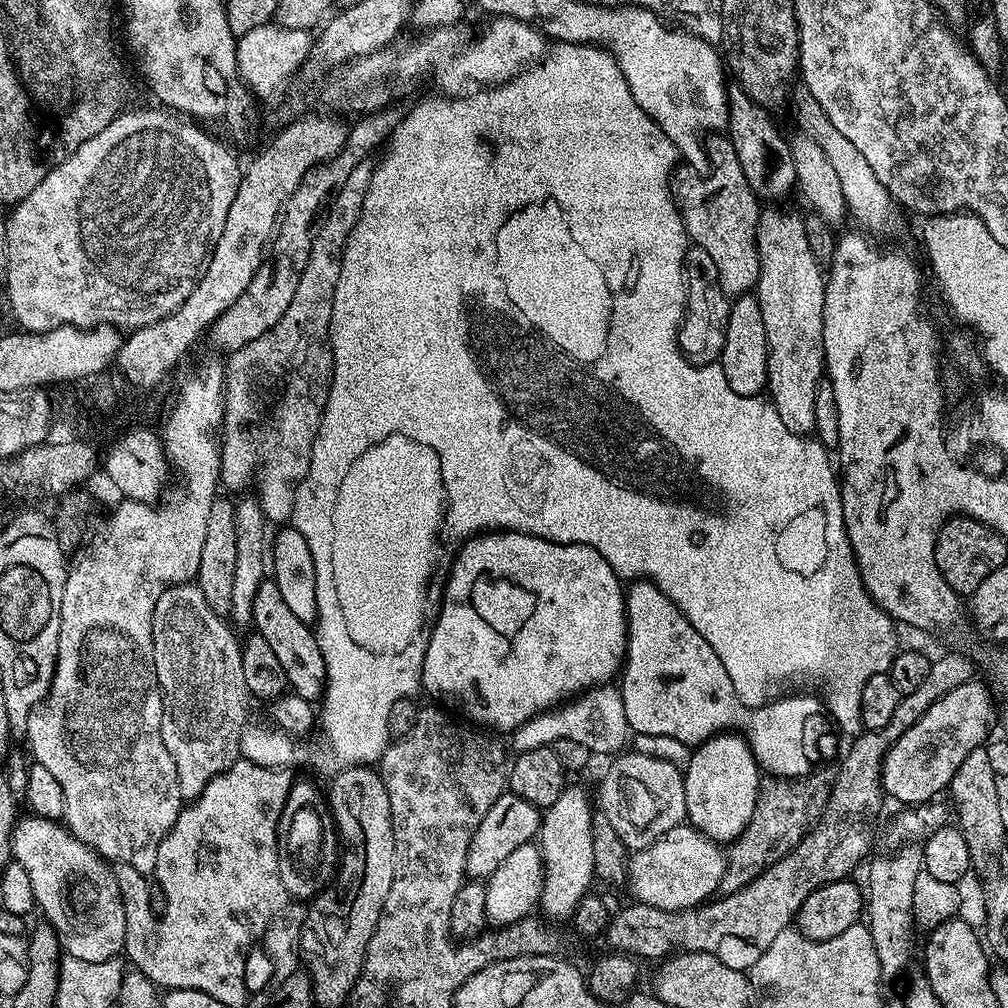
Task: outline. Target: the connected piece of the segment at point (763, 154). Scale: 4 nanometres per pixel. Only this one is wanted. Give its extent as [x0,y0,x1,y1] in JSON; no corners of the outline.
[727,84,797,198]

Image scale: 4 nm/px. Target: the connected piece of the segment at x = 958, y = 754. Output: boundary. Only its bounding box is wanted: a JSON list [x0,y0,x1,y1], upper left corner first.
[880,678,998,806]

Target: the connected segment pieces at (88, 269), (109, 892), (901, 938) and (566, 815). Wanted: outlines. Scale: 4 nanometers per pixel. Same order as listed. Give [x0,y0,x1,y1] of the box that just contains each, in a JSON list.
[[6,108,242,332],[12,814,128,962],[866,846,923,984],[538,785,596,921]]

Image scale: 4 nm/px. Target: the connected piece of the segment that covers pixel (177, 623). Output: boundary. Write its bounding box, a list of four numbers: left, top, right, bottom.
[152,584,250,802]

